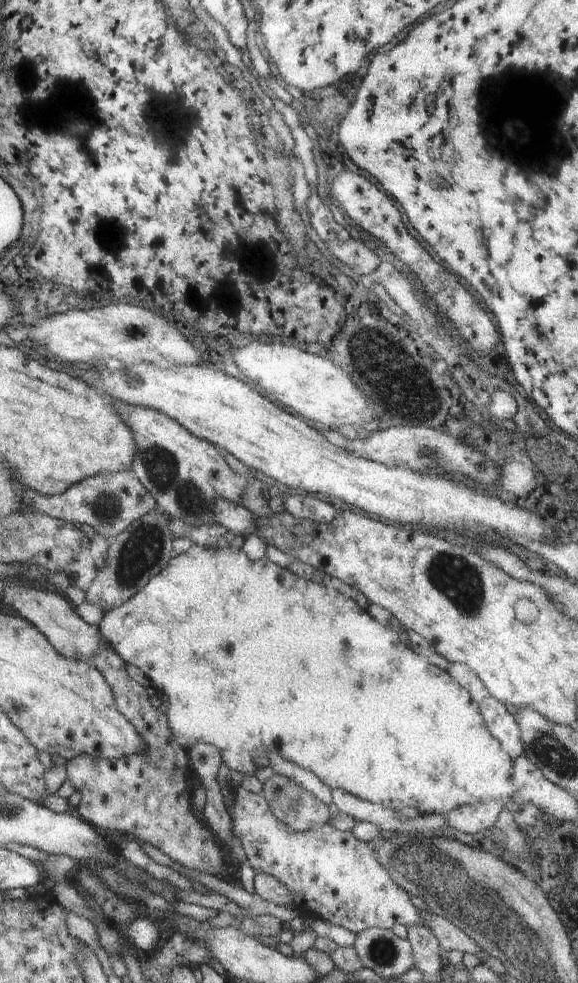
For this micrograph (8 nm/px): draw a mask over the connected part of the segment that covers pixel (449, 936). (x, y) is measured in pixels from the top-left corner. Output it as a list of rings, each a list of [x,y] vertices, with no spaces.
[[[418,909],[420,920],[425,927],[428,927],[438,939],[438,944],[445,951],[459,950],[464,953],[476,955],[483,964],[486,964],[486,952],[474,942],[468,934],[464,934],[460,928],[454,926],[452,922],[438,916],[438,914],[428,913],[425,910]]]

